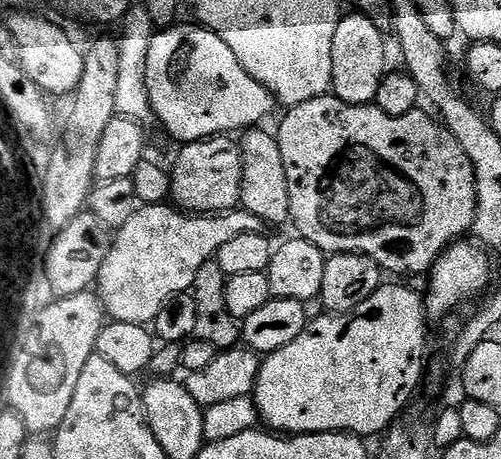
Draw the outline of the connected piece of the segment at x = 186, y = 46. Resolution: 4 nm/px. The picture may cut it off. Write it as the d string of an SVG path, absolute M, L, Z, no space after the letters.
M202 25L172 27L155 33L145 62L145 85L157 123L180 144L214 135L255 129L277 108L277 100L233 57L233 49Z

